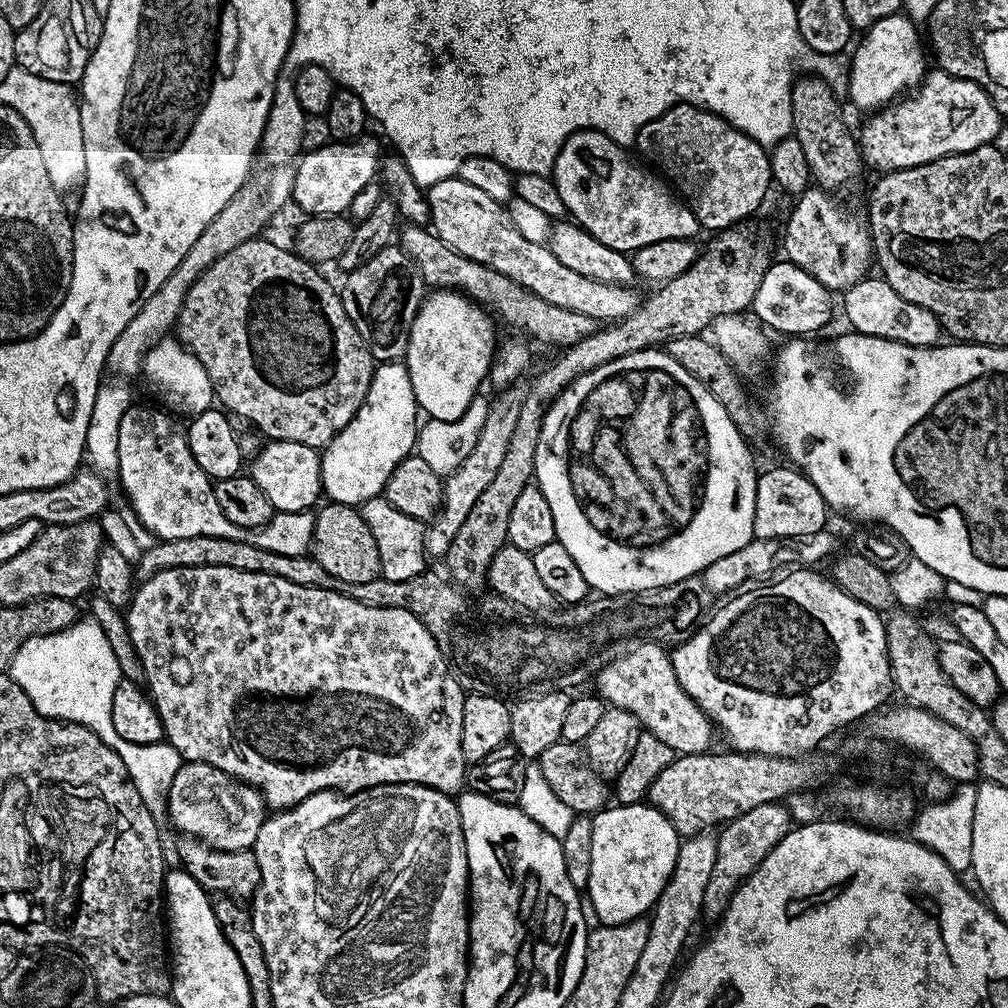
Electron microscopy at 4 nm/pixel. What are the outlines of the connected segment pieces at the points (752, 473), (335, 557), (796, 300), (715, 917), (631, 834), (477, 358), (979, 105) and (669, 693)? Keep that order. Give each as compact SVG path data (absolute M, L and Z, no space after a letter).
M649 346L634 354L614 358L614 362L606 362L582 374L548 405L548 412L542 422L542 434L538 438L534 483L542 490L542 494L546 494L546 502L550 502L556 540L564 547L566 554L578 562L578 570L582 570L582 578L586 578L589 589L596 594L623 596L626 592L665 588L674 582L699 577L705 568L718 562L718 558L726 558L726 554L742 550L742 546L754 539L752 531L758 467L752 461L752 452L748 448L752 449L749 441L736 429L722 408L722 403L710 394L710 390L698 378L694 378L689 370L684 370L665 350Z
M331 502L325 505L321 512L315 513L316 525L310 549L322 570L327 570L342 582L374 582L381 579L378 542L374 542L374 534L370 534L370 526L366 526L359 507Z
M784 258L781 264L773 262L768 265L762 286L758 286L758 294L754 294L750 312L765 329L785 332L788 338L808 338L816 334L812 332L827 326L832 316L831 295L830 289L822 286L819 276L806 274L799 264L791 264Z
M784 802L754 806L754 810L746 810L746 814L729 820L727 824L723 825L716 841L714 871L710 873L710 882L706 885L706 898L704 899L704 911L702 913L705 921L707 919L712 920L711 922L719 921L728 908L732 896L742 886L742 882L746 878L750 878L750 874L754 874L754 870L758 870L758 866L766 858L766 854L770 854L770 850L774 850L774 846L778 846L778 842L782 842L782 838L786 838L786 834L792 831L793 827L792 813L788 811L788 805Z
M646 802L606 806L592 816L592 825L590 879L586 889L589 907L592 906L600 924L622 925L641 919L655 907L657 898L661 896L670 874L673 873L682 839L679 832L674 830L673 824L661 811Z
M432 290L425 295L410 330L406 353L406 367L421 413L428 412L424 414L433 420L462 418L492 367L497 343L492 324L493 317L483 307L473 304L463 292Z
M929 71L922 83L911 94L871 113L872 116L858 132L858 143L863 163L872 168L880 168L881 173L897 172L900 168L913 168L953 152L969 152L983 144L991 144L1000 132L1002 117L994 102L974 82L963 80L949 72Z
M656 643L657 645L639 644L635 645L637 648L633 652L631 650L625 651L598 673L594 684L600 687L598 689L599 695L611 707L621 708L637 716L647 732L654 734L654 738L662 738L662 742L666 742L666 746L670 746L673 753L689 756L695 752L709 751L713 747L712 732L714 733L714 725L708 719L708 715L694 702L694 698L690 698L690 694L686 694L686 690L682 690L678 676L674 674L671 655L659 643Z

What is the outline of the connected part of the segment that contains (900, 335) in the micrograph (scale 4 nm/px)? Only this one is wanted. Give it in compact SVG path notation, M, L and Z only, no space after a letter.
M867 276L843 291L844 314L853 331L870 337L885 337L916 348L933 347L942 336L934 314L916 303L907 302L882 276Z

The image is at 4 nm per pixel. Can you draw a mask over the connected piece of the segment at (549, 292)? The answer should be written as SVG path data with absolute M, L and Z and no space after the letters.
M457 178L434 182L434 186L426 189L426 199L431 227L436 236L442 238L442 242L446 242L446 246L450 246L450 250L458 250L458 254L462 254L474 262L482 262L486 266L506 274L506 278L514 278L514 282L518 282L526 290L538 294L538 298L550 302L550 306L562 306L562 310L574 310L574 314L586 314L586 318L594 318L598 322L615 322L634 314L634 310L640 304L642 296L641 293L635 292L635 287L594 282L594 278L586 278L583 274L578 274L574 270L569 270L567 266L562 266L562 262L558 262L558 258L554 258L554 254L547 246L535 244L522 238L522 234L518 234L518 230L512 225L505 205L490 198L485 191L478 190L477 187L467 182Z

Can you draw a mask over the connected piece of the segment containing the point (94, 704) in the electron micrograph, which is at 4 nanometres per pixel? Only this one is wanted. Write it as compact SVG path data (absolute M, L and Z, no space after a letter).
M78 620L64 631L28 639L13 656L8 674L19 685L20 689L27 694L35 709L44 717L62 720L64 723L84 725L97 732L106 742L106 746L110 746L122 758L122 762L126 766L126 770L130 774L142 802L150 810L150 814L157 818L165 815L166 797L170 786L174 782L174 774L178 774L182 763L180 755L178 750L174 750L174 746L170 743L165 743L163 746L131 744L126 742L126 738L122 738L118 734L118 730L114 730L114 690L117 689L123 676L118 666L118 660L114 655L114 650L111 649L110 642L106 639L105 631L98 626L96 621L86 620L86 622L83 622L83 620Z

